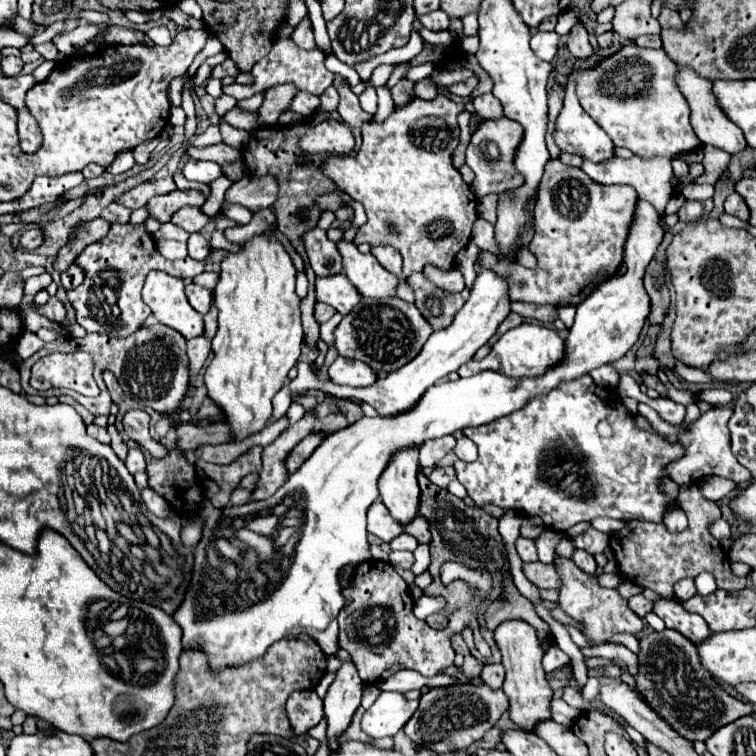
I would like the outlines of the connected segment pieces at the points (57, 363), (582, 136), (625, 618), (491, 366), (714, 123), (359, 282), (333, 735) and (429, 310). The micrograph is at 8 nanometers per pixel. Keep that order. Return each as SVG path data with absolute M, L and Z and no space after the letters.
M54 352L33 365L29 383L38 391L46 391L51 387L66 387L86 397L96 397L100 389L92 377L92 367L94 359L90 353L82 352L77 355L77 352Z
M568 79L564 107L556 121L554 139L558 147L566 153L576 153L582 159L602 163L614 157L614 143L602 131L602 127L592 121L592 117L578 103L575 81Z
M556 557L554 561L562 587L560 587L560 609L566 611L572 619L580 621L584 625L584 635L594 639L598 645L610 639L616 633L630 633L640 635L642 631L642 619L628 607L628 599L624 599L616 589L606 589L598 585L596 575L588 575L582 569L578 569L570 559Z
M522 323L520 327L506 331L498 339L498 343L492 345L492 351L482 361L468 361L466 365L462 365L458 369L458 375L468 377L468 375L476 375L476 373L488 369L488 371L504 373L512 379L538 377L538 375L544 375L552 365L558 365L562 359L564 359L564 341L560 339L560 335L556 331Z
M678 65L678 73L676 73L676 85L678 89L682 89L682 95L686 97L688 105L690 105L690 123L692 123L692 129L696 131L698 139L704 143L704 145L714 145L730 155L736 155L740 151L744 151L746 147L746 139L742 135L742 129L732 123L724 111L720 111L718 107L718 101L716 101L716 95L712 93L712 81L708 81L706 77L700 77L696 75L694 69L688 69L688 67L682 67Z
M340 241L338 251L344 259L344 275L360 291L362 297L396 297L396 275L388 273L370 253L360 253L350 241Z
M344 663L336 673L330 691L324 697L324 715L328 723L328 745L330 751L338 751L338 737L350 727L352 717L362 701L362 679L358 677L354 663Z
M422 273L410 275L408 285L416 293L416 307L434 329L448 327L452 323L452 317L462 309L462 305L468 301L470 295L468 289L464 289L462 293L442 291Z

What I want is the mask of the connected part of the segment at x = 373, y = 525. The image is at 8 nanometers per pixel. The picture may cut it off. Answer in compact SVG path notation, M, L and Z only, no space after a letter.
M378 499L370 509L368 509L368 531L376 537L380 537L384 543L390 543L398 535L404 533L404 527L392 519L384 503Z

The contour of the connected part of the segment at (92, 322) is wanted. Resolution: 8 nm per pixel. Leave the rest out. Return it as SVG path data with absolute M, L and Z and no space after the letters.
M112 223L108 235L98 243L88 245L78 257L76 265L84 271L84 281L76 289L66 291L70 305L76 311L76 321L86 333L110 333L110 337L128 337L136 333L150 315L150 307L142 301L142 285L150 271L164 271L178 279L194 279L204 271L206 261L198 263L190 257L182 261L168 261L160 257L152 235L144 223Z

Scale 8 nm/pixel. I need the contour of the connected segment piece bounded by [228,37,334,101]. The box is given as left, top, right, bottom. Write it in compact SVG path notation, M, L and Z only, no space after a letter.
M290 37L278 39L274 43L272 51L254 65L254 69L252 69L254 83L252 85L232 83L232 85L228 85L228 95L234 97L236 101L242 101L242 99L252 97L254 93L266 91L266 89L276 87L276 85L282 85L282 83L294 83L300 91L308 91L312 95L322 95L324 89L326 89L326 83L332 83L334 81L334 75L324 67L324 59L326 59L326 55L320 49L304 51L304 49L296 47Z

